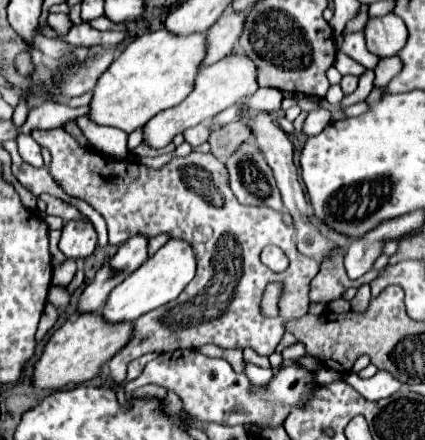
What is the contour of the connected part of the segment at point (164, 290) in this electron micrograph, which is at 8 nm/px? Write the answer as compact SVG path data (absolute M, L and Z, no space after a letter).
M168 240L154 256L150 256L138 270L134 270L122 284L118 284L102 310L108 322L134 322L142 314L174 300L196 274L196 252L186 240Z

